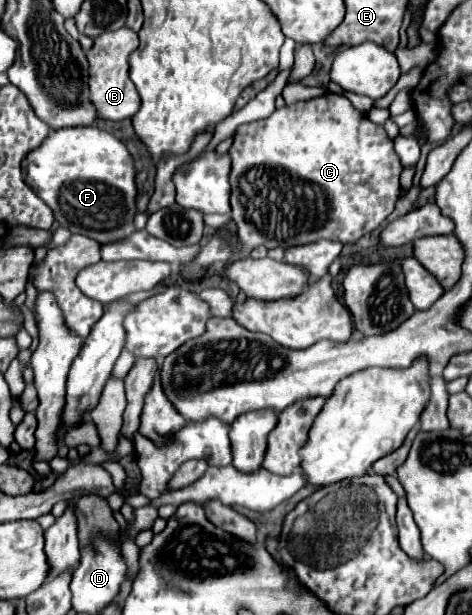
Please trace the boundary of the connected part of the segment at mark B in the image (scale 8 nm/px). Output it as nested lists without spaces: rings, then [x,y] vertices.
[[[120,28],[114,32],[104,32],[94,40],[94,46],[86,52],[90,64],[90,102],[96,108],[98,118],[104,120],[124,120],[132,118],[138,110],[138,90],[128,78],[128,56],[138,48],[138,34],[130,28]]]

